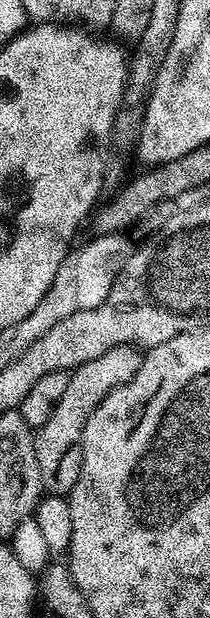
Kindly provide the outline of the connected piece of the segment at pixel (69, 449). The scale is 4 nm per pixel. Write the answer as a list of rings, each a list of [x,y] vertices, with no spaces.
[[[133,345],[112,347],[112,351],[104,351],[97,359],[88,359],[88,363],[78,365],[70,373],[68,388],[60,403],[56,403],[56,411],[52,411],[52,419],[44,423],[34,434],[34,450],[36,463],[40,463],[40,479],[43,490],[50,495],[66,495],[80,479],[82,470],[82,432],[96,407],[114,389],[136,375],[142,366],[143,350]]]

